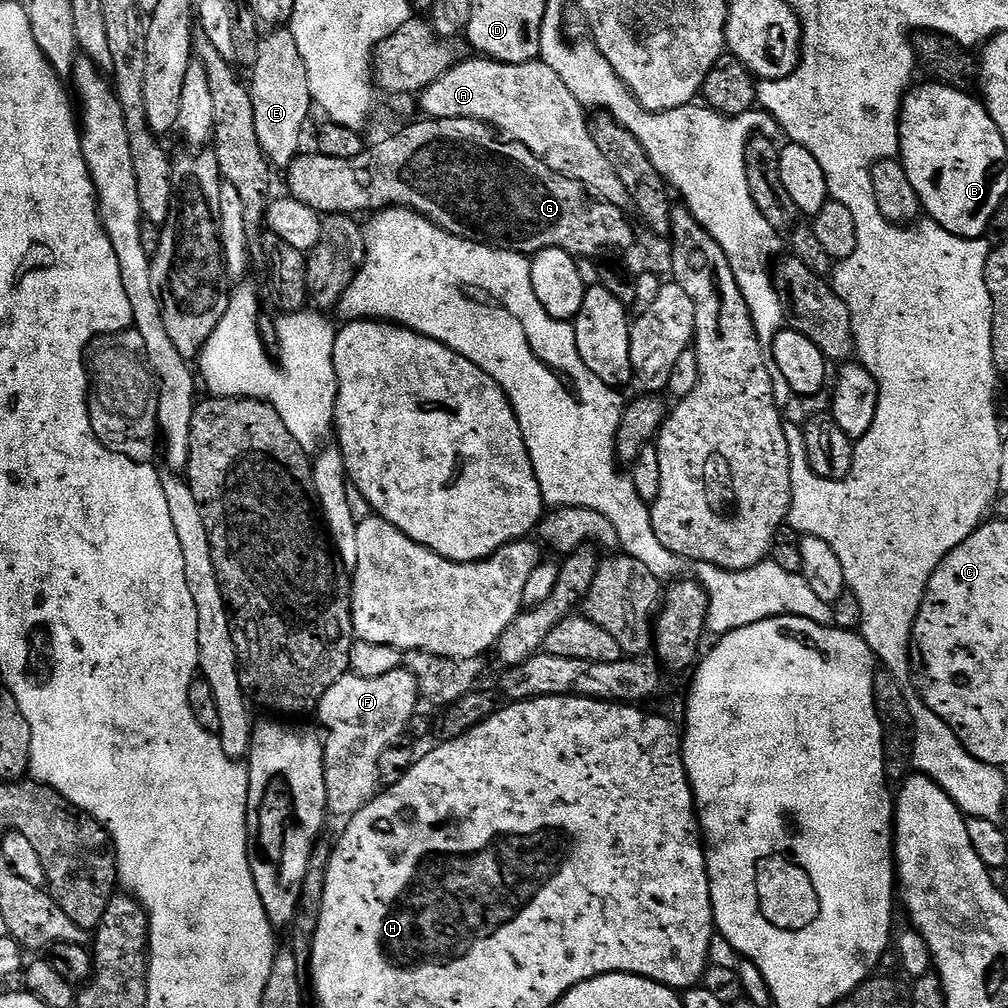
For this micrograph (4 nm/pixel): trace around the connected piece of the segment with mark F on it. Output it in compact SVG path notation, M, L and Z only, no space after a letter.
M404 666L390 670L390 674L382 674L382 678L362 678L351 674L343 676L338 678L338 682L334 682L334 686L330 686L330 690L326 690L326 694L322 694L318 705L321 724L319 727L322 729L324 741L328 811L333 817L350 818L375 798L381 787L376 760L405 735L407 723L418 712L416 700L418 701L419 696L420 688L416 684L416 676Z

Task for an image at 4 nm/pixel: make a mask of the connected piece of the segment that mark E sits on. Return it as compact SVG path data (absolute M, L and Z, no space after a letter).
M281 26L269 31L261 39L258 46L258 62L250 65L250 72L252 72L250 91L254 102L254 130L258 130L258 146L262 146L262 154L273 169L286 170L296 157L301 155L300 139L304 136L308 115L314 112L310 82L306 78L306 62L302 62L302 54L298 54L298 42L294 42L294 34L287 27Z

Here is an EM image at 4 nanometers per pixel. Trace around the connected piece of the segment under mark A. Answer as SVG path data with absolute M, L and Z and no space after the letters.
M487 58L472 59L476 60L461 59L450 70L446 70L446 74L438 78L438 82L434 82L419 93L420 108L424 111L421 113L425 117L433 120L446 118L481 120L507 139L516 140L529 148L539 160L550 166L550 170L577 180L595 200L622 209L629 207L628 195L622 181L619 180L618 174L614 174L610 162L606 162L602 150L598 150L598 146L592 141L592 136L588 133L589 117L585 108L578 102L578 98L574 98L574 94L566 90L566 80L558 78L558 74L554 74L554 70L550 70L550 66L546 66L540 60L532 60L529 64L503 64Z

